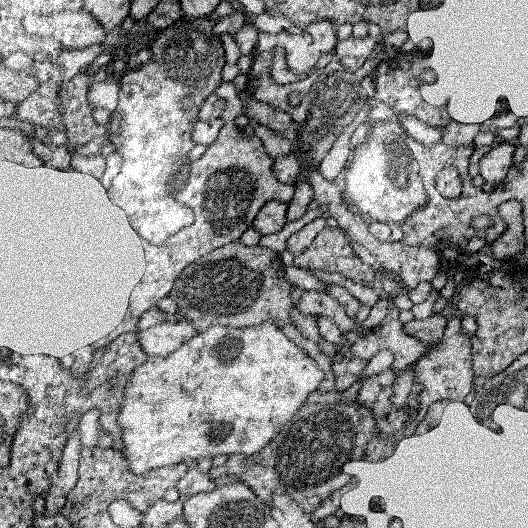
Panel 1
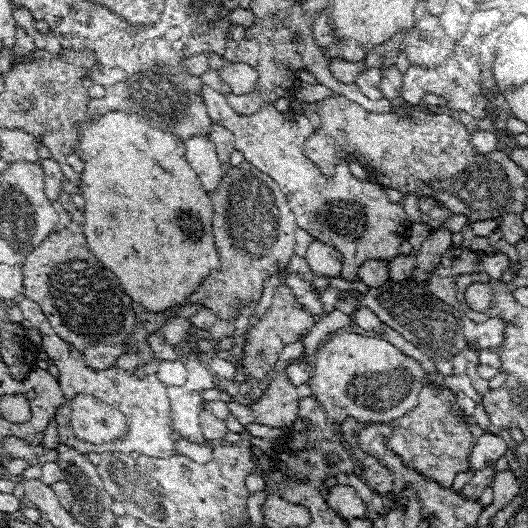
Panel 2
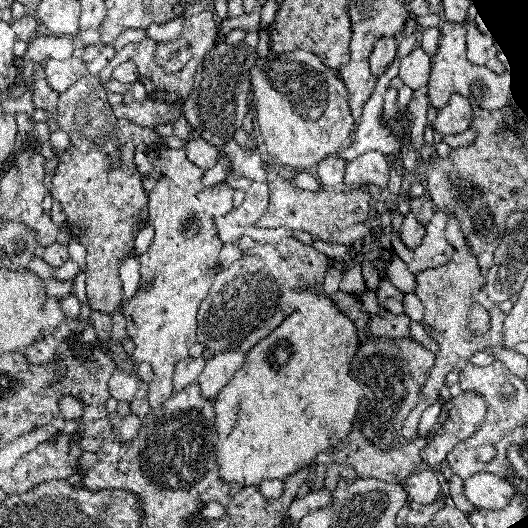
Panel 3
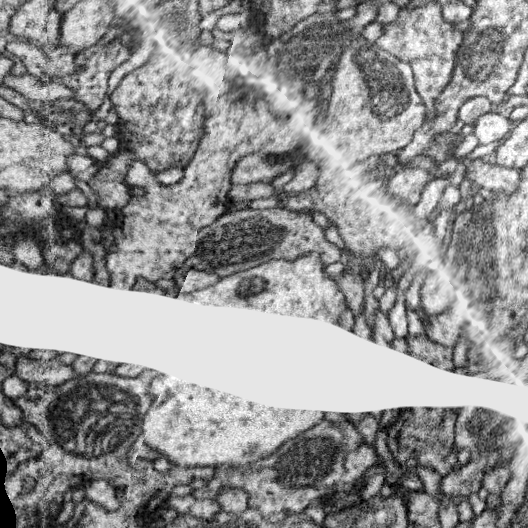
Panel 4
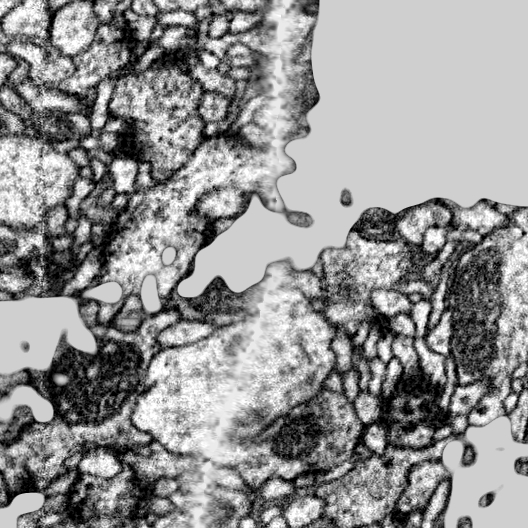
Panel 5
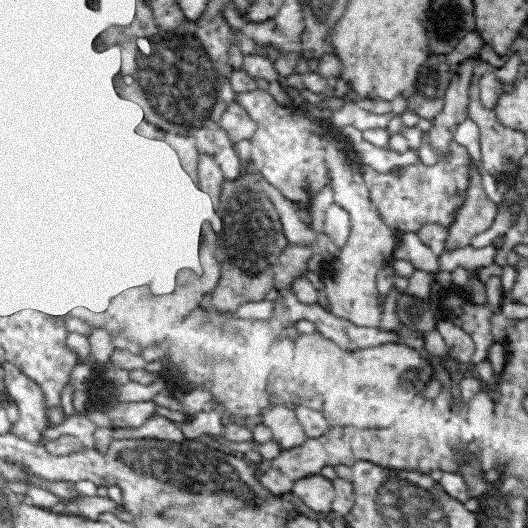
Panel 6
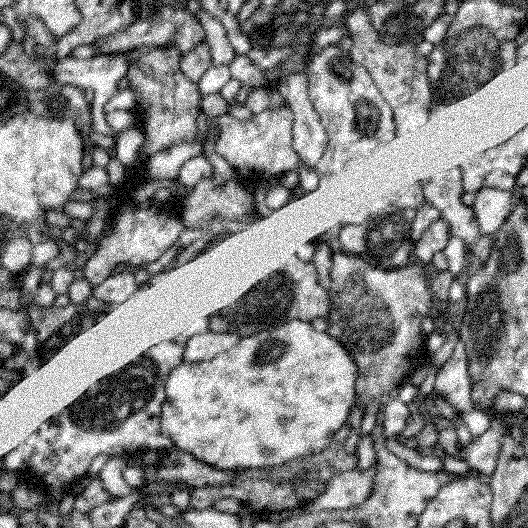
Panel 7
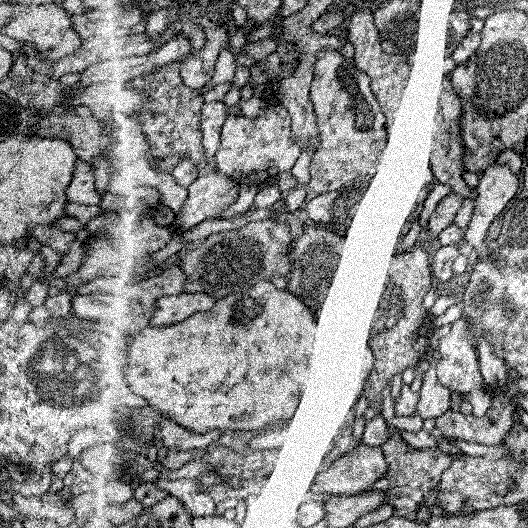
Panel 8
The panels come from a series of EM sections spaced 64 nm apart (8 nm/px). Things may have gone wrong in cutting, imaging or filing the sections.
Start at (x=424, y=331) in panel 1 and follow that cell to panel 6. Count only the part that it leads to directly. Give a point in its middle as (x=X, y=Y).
(x=237, y=433)

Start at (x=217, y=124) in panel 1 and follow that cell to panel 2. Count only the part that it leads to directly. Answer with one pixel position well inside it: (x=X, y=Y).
(x=410, y=204)

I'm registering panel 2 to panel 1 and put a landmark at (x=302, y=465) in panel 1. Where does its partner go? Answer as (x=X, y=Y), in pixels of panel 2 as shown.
(x=71, y=288)

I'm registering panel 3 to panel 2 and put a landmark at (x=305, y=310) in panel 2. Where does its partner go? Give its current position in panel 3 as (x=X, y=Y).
(x=274, y=196)

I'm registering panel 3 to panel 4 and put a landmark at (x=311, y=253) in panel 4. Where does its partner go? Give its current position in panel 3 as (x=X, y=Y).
(x=301, y=272)

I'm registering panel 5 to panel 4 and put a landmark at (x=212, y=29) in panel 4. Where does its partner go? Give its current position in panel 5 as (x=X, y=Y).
(x=219, y=56)

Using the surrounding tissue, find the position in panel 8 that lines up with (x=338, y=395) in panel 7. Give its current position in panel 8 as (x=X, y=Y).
(x=301, y=358)

